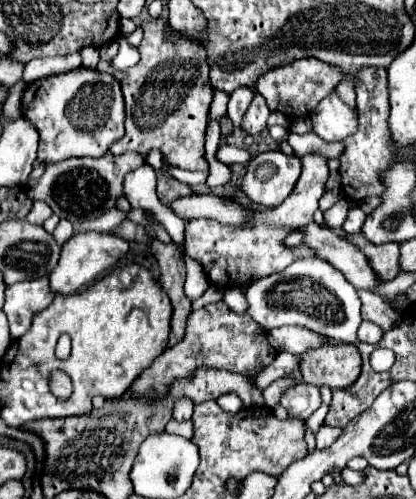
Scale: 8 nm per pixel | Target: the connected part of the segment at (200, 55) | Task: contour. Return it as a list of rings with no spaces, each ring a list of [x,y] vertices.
[[[150,20],[142,24],[144,38],[138,46],[140,50],[140,62],[125,71],[117,71],[111,66],[112,58],[117,54],[117,43],[112,41],[100,49],[100,61],[97,70],[109,73],[118,82],[122,82],[122,94],[126,102],[126,132],[124,136],[110,146],[112,154],[124,154],[124,152],[138,152],[144,158],[150,150],[160,150],[164,160],[172,166],[178,166],[182,170],[202,170],[208,172],[208,162],[204,158],[204,128],[208,124],[208,108],[212,102],[212,86],[208,82],[208,64],[206,64],[206,50],[188,38],[174,38],[166,40],[164,30],[168,28],[168,22],[162,20]]]

